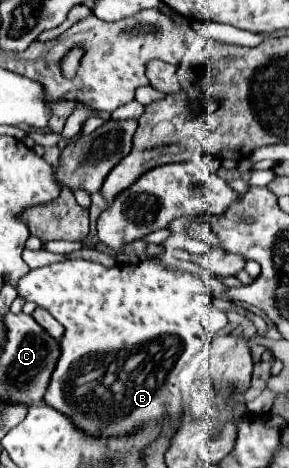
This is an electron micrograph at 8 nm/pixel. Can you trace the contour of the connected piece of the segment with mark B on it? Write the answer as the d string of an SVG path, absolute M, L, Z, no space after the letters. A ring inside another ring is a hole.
M69 259L29 271L17 285L17 291L27 301L35 301L47 309L63 327L61 357L45 393L45 403L69 415L79 429L89 435L115 437L135 431L143 421L163 419L167 413L179 415L181 389L177 375L185 361L203 347L201 315L211 311L211 289L203 279L189 273L167 271L159 259L141 261L137 265L117 263L103 267L93 261Z

